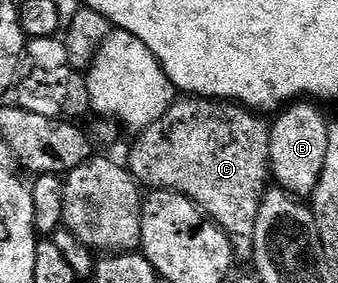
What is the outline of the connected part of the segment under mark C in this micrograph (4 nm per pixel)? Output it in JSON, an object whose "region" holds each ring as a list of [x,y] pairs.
{"region":[[[184,96],[173,102],[162,120],[139,131],[140,139],[133,144],[126,161],[133,178],[145,187],[172,190],[195,202],[228,235],[237,259],[251,259],[258,208],[270,186],[270,126],[260,118],[259,113],[235,102]]]}

